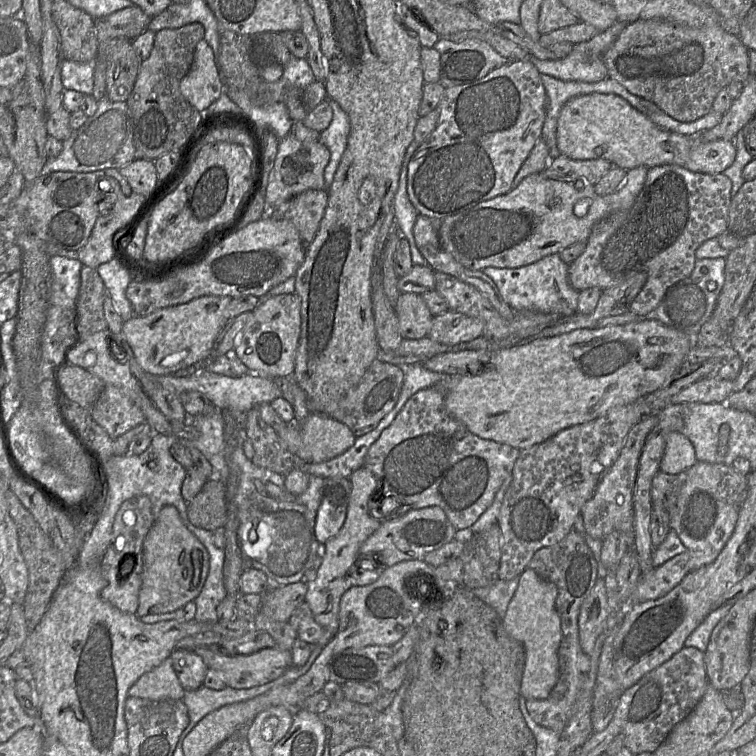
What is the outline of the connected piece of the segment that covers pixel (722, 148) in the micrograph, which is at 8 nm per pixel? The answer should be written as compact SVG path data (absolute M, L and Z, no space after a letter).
M588 94L571 98L562 107L556 130L559 154L574 160L604 159L626 171L638 166L648 168L675 164L692 172L719 174L732 165L736 156L733 140L704 141L699 134L682 135L656 125L646 114L640 112L625 99L615 94Z

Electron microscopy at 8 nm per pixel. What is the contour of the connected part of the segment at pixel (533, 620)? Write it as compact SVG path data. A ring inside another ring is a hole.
M526 568L519 577L518 586L502 618L504 630L525 649L525 665L520 693L525 699L545 699L559 678L558 649L562 633L555 608L556 586Z

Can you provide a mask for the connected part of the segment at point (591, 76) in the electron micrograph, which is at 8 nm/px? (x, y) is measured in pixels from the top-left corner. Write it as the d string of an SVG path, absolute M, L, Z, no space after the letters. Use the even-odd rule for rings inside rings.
M616 22L591 40L574 45L564 58L541 60L531 55L530 60L539 68L541 74L559 80L587 83L602 81L608 76L602 56L616 41L625 26L624 23Z

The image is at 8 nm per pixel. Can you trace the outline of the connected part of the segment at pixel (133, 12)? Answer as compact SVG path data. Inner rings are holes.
M132 5L116 11L102 20L107 23L109 37L123 37L133 40L144 30L148 29L151 17L141 8Z

